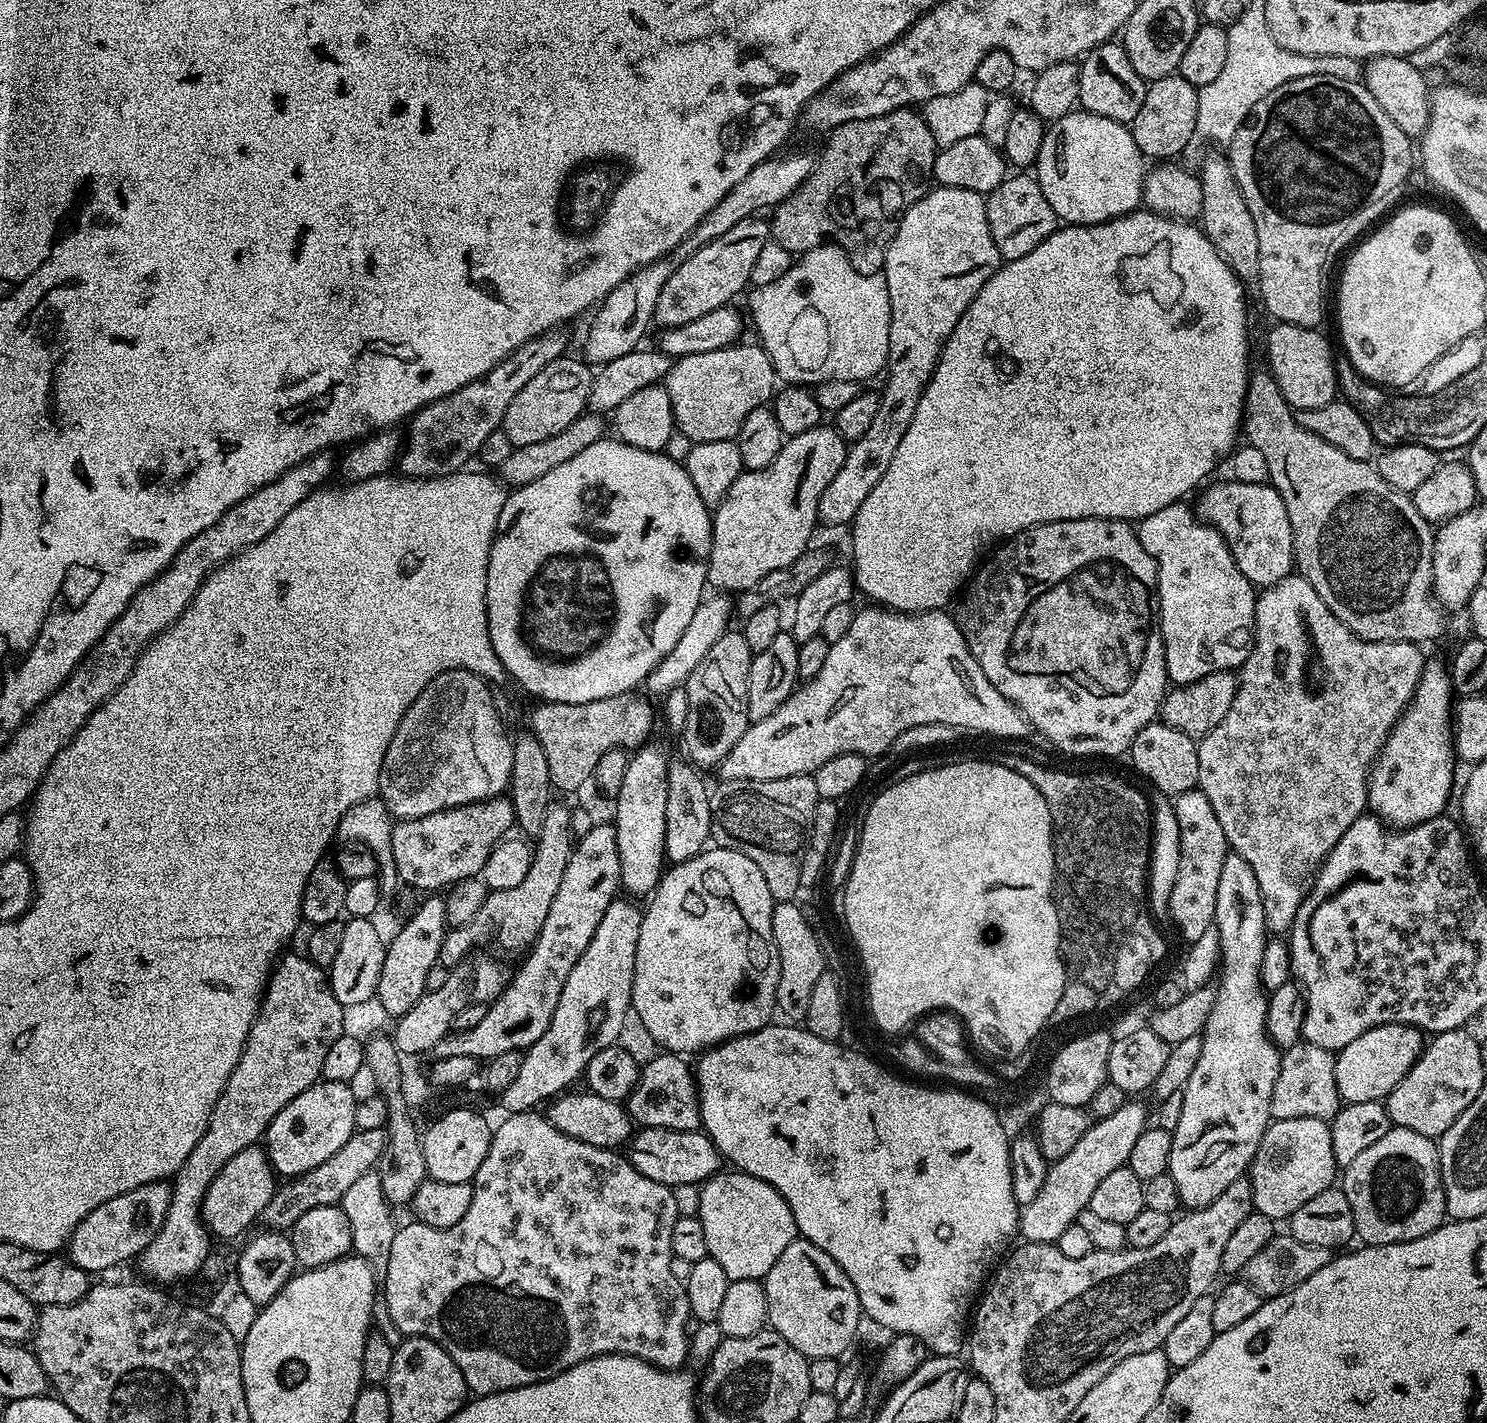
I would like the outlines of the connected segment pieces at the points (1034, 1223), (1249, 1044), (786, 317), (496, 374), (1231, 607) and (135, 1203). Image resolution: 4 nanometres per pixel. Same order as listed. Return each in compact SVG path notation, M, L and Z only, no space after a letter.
M1126 1102L1108 1118L1089 1123L1086 1134L1078 1138L1070 1154L1062 1154L1062 1158L1051 1161L1046 1174L1046 1182L1042 1182L1042 1190L1038 1190L1038 1198L1034 1202L1020 1208L1019 1235L1033 1244L1054 1242L1066 1230L1066 1226L1076 1223L1080 1213L1085 1211L1094 1195L1094 1190L1114 1170L1125 1167L1130 1158L1130 1150L1134 1142L1138 1142L1138 1134L1142 1134L1150 1124L1150 1112L1140 1104Z
M1229 851L1222 862L1222 874L1218 874L1218 898L1214 902L1214 927L1220 935L1220 963L1218 965L1218 987L1216 988L1216 1001L1214 1010L1210 1010L1210 1018L1202 1031L1201 1054L1198 1055L1197 1065L1193 1073L1183 1086L1184 1097L1182 1098L1182 1118L1178 1118L1178 1126L1172 1132L1172 1145L1170 1146L1170 1166L1167 1174L1174 1178L1174 1186L1178 1188L1178 1198L1185 1209L1205 1208L1218 1194L1226 1190L1226 1186L1233 1184L1235 1180L1241 1179L1247 1173L1254 1154L1258 1150L1258 1142L1262 1142L1262 1134L1268 1129L1272 1120L1270 1110L1270 1098L1274 1094L1274 1082L1278 1082L1278 1070L1280 1069L1281 1049L1273 1044L1268 1036L1268 996L1266 989L1260 982L1260 971L1262 970L1262 954L1264 947L1270 939L1270 916L1264 906L1265 892L1258 886L1256 871L1252 868L1251 860L1242 858L1234 851Z
M826 242L814 250L803 253L791 266L778 278L778 282L761 284L751 289L752 297L748 300L748 308L752 311L752 320L756 323L756 332L759 343L766 350L770 362L774 366L777 377L781 381L792 386L815 386L827 380L855 380L865 382L871 376L876 376L885 371L888 363L888 347L890 346L890 294L884 281L883 275L859 272L850 262L850 258L845 254L838 244Z
M564 330L544 332L500 360L498 366L491 368L482 378L421 408L407 425L408 436L406 432L398 457L399 471L409 478L448 476L451 472L461 471L467 465L464 463L479 453L486 437L503 425L506 410L510 410L510 402L514 402L518 390L522 390L522 386L526 386L526 382L541 370L546 370L550 362L565 355L567 344L568 336Z
M1171 504L1138 524L1142 546L1156 563L1166 674L1176 686L1198 682L1206 674L1239 669L1256 639L1257 589L1238 570L1238 562L1220 531L1204 523L1186 505Z
M163 1180L138 1186L138 1190L118 1194L118 1198L110 1198L110 1202L90 1210L90 1214L78 1222L66 1245L68 1259L89 1274L104 1272L127 1260L135 1261L146 1246L154 1242L158 1230L162 1230L162 1222L166 1220L166 1210L170 1210L171 1201L172 1188Z

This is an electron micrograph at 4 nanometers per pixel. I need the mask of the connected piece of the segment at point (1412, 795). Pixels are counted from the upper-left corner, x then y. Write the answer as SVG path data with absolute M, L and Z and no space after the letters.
M1429 659L1418 678L1412 700L1392 727L1392 733L1380 747L1380 755L1368 773L1368 806L1371 815L1396 830L1413 828L1436 816L1445 815L1448 799L1452 796L1452 779L1455 778L1458 757L1454 747L1454 689L1452 676L1445 661Z

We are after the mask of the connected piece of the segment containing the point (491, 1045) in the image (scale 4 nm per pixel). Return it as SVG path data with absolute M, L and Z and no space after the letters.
M593 823L592 829L575 841L570 862L566 862L566 874L562 874L562 882L558 885L558 894L554 894L554 902L550 902L550 914L546 914L546 922L542 922L542 930L537 934L535 944L523 957L525 960L521 962L516 977L513 980L511 977L505 983L499 997L491 1001L485 1018L478 1023L478 1026L465 1032L455 1030L449 1032L434 1045L431 1055L441 1060L454 1058L454 1054L462 1054L473 1056L478 1062L487 1062L506 1051L523 1053L531 1044L538 1042L538 1038L546 1034L550 1026L550 1018L554 1018L558 998L562 998L562 986L566 986L566 978L570 978L570 970L574 970L574 962L578 962L578 958L582 958L582 950L590 946L590 938L594 938L594 930L598 930L598 922L602 922L602 914L606 914L606 906L610 906L610 902L617 899L621 888L616 829L611 823Z

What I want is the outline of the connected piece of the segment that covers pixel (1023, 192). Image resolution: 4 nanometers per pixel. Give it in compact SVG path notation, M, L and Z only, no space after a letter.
M1005 175L1004 181L993 192L987 193L984 201L990 234L1005 261L1017 260L1022 258L1022 254L1030 254L1038 242L1045 240L1058 227L1054 206L1046 202L1046 194L1042 194L1042 186L1036 181L1035 175L1016 175L1020 176Z

